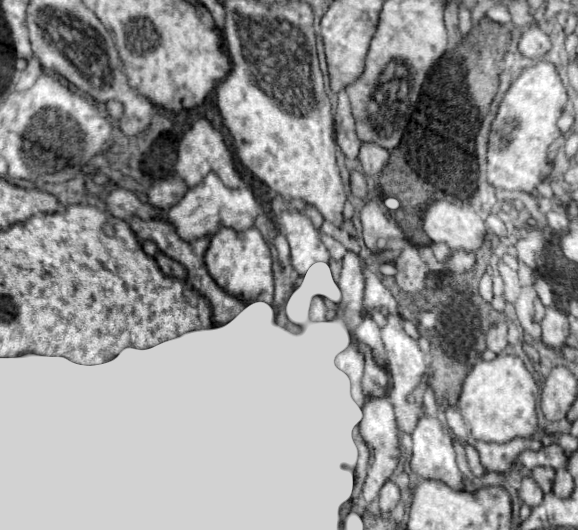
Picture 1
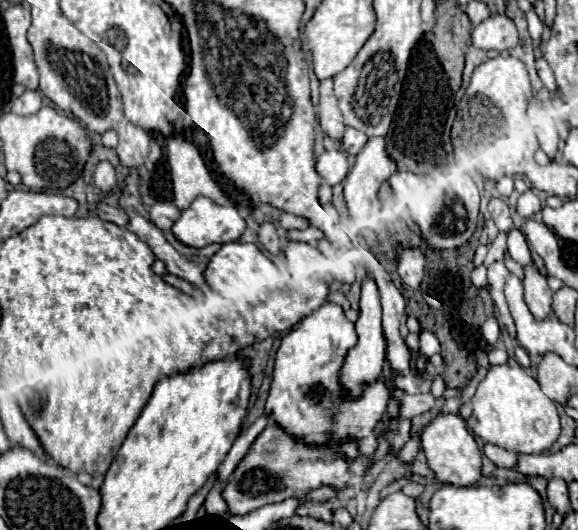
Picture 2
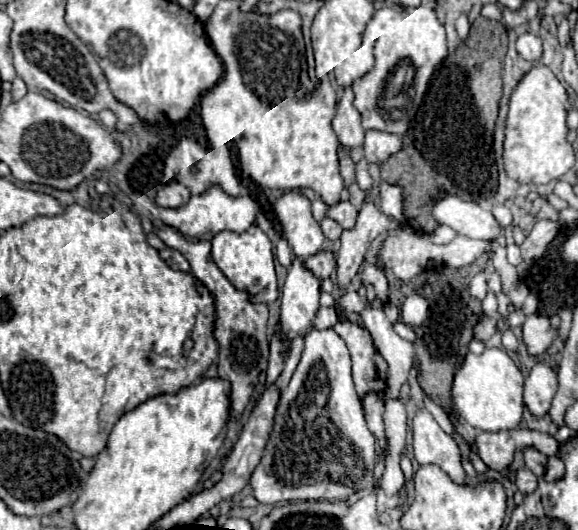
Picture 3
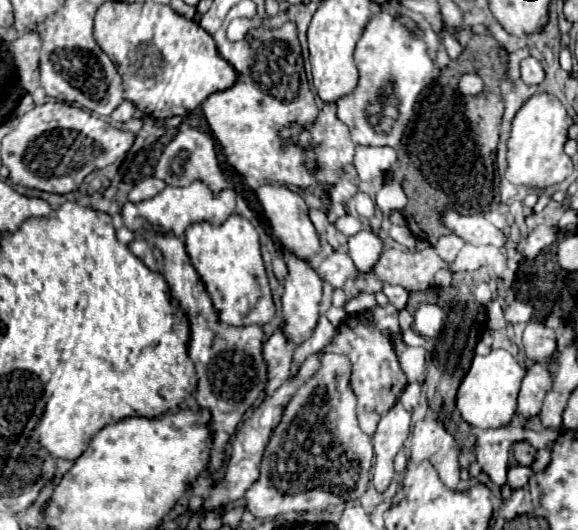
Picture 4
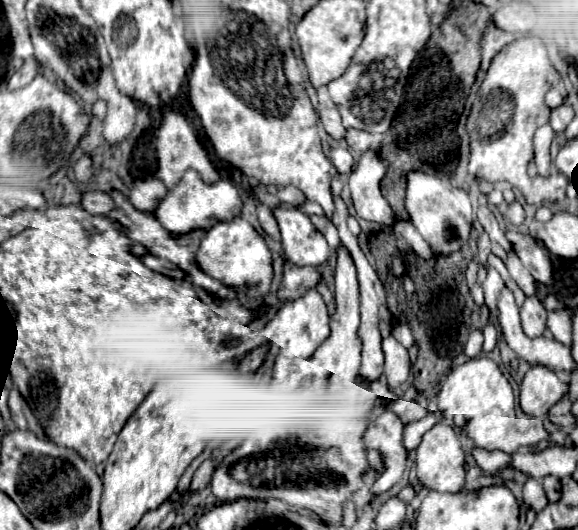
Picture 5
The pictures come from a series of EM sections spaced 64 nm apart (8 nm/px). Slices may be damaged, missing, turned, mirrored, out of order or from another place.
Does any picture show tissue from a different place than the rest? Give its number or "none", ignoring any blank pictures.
none

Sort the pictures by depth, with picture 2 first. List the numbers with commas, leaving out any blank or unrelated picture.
2, 5, 1, 3, 4

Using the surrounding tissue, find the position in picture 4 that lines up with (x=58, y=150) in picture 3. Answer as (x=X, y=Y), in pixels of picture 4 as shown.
(x=60, y=153)

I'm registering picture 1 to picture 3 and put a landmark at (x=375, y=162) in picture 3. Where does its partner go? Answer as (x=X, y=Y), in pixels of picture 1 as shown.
(x=372, y=179)

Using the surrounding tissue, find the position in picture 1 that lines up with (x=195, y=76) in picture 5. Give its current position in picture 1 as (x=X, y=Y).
(x=225, y=84)

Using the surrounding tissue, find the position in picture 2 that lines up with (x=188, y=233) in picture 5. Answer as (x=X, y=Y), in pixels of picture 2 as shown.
(x=196, y=252)

